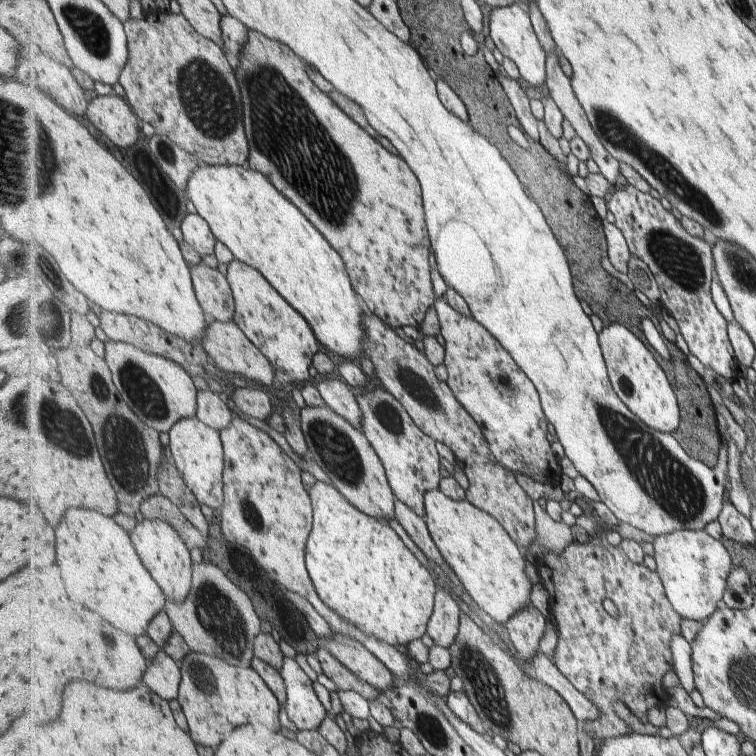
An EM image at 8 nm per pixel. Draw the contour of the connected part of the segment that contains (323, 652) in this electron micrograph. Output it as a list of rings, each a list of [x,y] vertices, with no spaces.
[[[321,645],[317,652],[317,658],[320,661],[323,673],[334,682],[337,686],[337,691],[357,691],[369,700],[369,702],[375,700],[379,696],[379,693],[385,694],[385,692],[380,692],[376,686],[353,674],[325,646]]]

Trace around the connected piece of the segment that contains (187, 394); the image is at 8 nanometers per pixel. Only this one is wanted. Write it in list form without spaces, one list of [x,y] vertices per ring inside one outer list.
[[[113,341],[107,344],[107,364],[111,366],[121,396],[148,427],[169,433],[176,422],[195,417],[198,413],[195,382],[179,363],[134,344]]]

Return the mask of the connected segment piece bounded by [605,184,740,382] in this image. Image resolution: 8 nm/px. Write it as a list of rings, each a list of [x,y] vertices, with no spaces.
[[[631,184],[612,192],[605,206],[614,216],[615,226],[623,231],[632,254],[640,258],[654,275],[661,292],[661,303],[676,311],[687,350],[695,354],[705,367],[730,382],[734,381],[740,374],[740,362],[728,333],[729,322],[711,298],[715,266],[713,246],[708,238],[687,232],[682,220],[675,218],[661,200]]]

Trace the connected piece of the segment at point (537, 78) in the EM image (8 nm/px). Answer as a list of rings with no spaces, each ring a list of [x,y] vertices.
[[[517,2],[511,6],[493,8],[488,20],[488,28],[496,48],[519,67],[525,85],[539,88],[546,82],[546,50],[534,29],[527,7]]]

